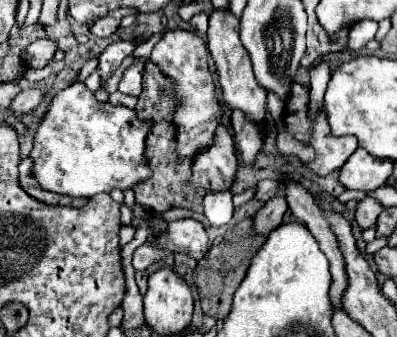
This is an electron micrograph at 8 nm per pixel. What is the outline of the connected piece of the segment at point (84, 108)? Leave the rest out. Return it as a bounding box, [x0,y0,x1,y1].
[30,83,150,197]

